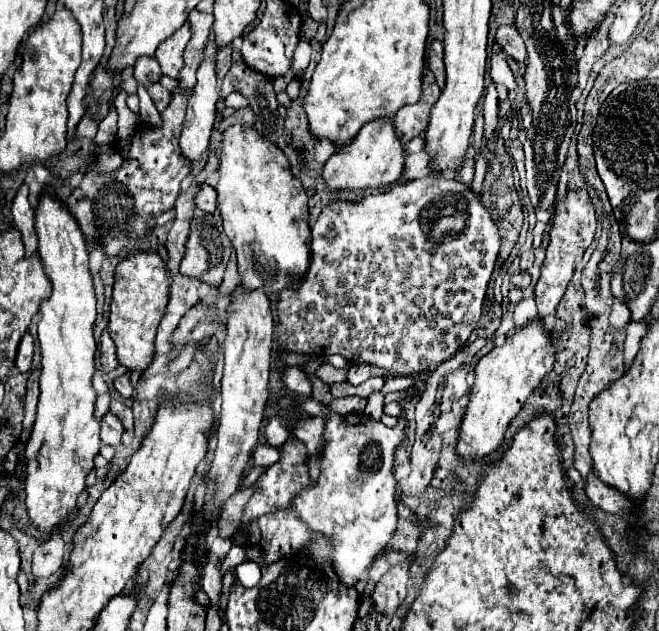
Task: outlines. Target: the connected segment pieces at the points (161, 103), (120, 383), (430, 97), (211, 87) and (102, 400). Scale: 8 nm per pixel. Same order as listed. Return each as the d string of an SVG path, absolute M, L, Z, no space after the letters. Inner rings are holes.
M158 82L149 84L147 90L158 112L163 112L171 101L171 93Z
M125 374L125 376L119 376L119 378L115 380L115 390L117 390L123 398L131 398L133 386L129 384L129 376L127 376L127 374Z
M425 70L423 72L423 92L421 92L419 102L413 106L403 106L393 118L393 126L397 128L397 134L403 144L407 144L411 138L423 134L423 130L429 124L431 106L437 102L439 92L441 92L439 86L433 86L433 74L429 70Z
M211 34L207 50L205 50L205 60L201 62L201 66L197 70L197 84L193 88L193 96L187 102L187 116L185 116L181 140L179 140L181 154L191 162L191 170L201 162L203 152L209 148L209 136L211 136L211 128L213 128L213 122L215 122L215 104L217 104L217 98L219 98L217 74L215 74L215 52L217 52L217 46L215 46L213 34Z
M109 392L97 398L97 402L95 402L95 418L97 420L109 412L109 402L111 402L111 394Z

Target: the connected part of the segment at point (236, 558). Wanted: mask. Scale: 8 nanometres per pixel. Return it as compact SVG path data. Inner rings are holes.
M238 545L233 546L226 555L223 564L221 565L221 571L224 575L230 568L235 568L237 565L245 561L245 550Z

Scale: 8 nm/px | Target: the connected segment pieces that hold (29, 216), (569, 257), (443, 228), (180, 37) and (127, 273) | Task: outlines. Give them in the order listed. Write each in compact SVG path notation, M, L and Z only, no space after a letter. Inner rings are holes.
M19 186L15 198L13 198L13 206L11 206L11 214L13 214L13 222L17 226L17 230L23 236L23 244L25 244L25 252L27 254L35 254L37 252L37 234L35 234L35 226L33 226L33 208L29 206L27 200L27 186Z
M587 190L567 192L563 200L555 202L551 222L553 222L553 228L549 232L547 258L545 258L543 268L541 268L541 278L535 284L535 300L537 300L537 318L539 320L543 320L555 312L555 308L557 308L559 300L563 298L565 288L573 276L575 260L579 256L583 256L587 246L593 242L597 220L595 220L595 208L593 208L593 202L591 202Z
M429 174L421 180L411 180L403 184L395 184L387 192L373 192L365 196L361 202L333 202L323 208L317 222L311 228L311 264L301 278L295 290L285 288L279 292L277 300L277 344L283 350L305 354L305 356L331 356L339 354L351 364L373 364L379 368L391 370L393 376L415 376L435 368L437 364L449 360L461 346L465 346L471 332L479 326L479 318L483 314L483 300L487 292L487 282L493 274L495 258L499 252L499 232L495 222L491 220L489 210L481 204L481 200L461 182L453 178L445 178L443 174Z
M183 24L167 42L163 42L157 48L155 58L165 76L171 76L171 78L179 76L181 66L183 66L183 50L185 50L189 38L191 38L191 28L189 28L189 24Z
M135 252L115 268L113 300L107 330L115 342L119 364L127 370L143 372L153 360L153 340L169 298L169 272L157 252Z

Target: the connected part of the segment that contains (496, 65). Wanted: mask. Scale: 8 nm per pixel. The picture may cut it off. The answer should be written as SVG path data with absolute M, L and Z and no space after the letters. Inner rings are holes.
M493 44L493 54L491 54L491 60L489 60L489 74L491 74L491 80L497 88L503 88L507 92L513 92L517 88L513 72L507 64L507 56L497 44Z

